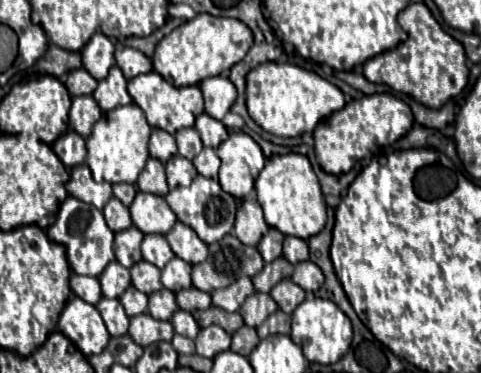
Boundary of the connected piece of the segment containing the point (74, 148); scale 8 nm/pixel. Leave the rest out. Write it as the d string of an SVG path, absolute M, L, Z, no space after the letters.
M66 131L62 133L54 143L52 149L56 151L56 155L60 157L60 161L70 169L76 167L80 163L84 163L86 159L86 147L84 147L84 137L78 135L76 131Z

